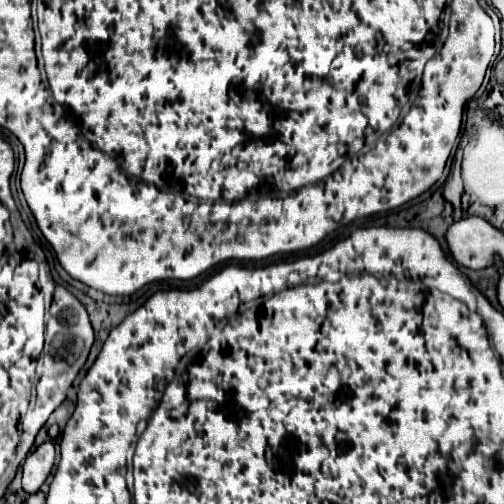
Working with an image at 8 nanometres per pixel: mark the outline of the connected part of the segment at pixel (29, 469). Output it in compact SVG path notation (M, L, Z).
M46 441L42 443L36 451L32 451L26 461L24 461L24 477L22 477L22 487L28 493L36 493L42 483L46 481L46 477L50 475L52 467L54 467L54 443Z

